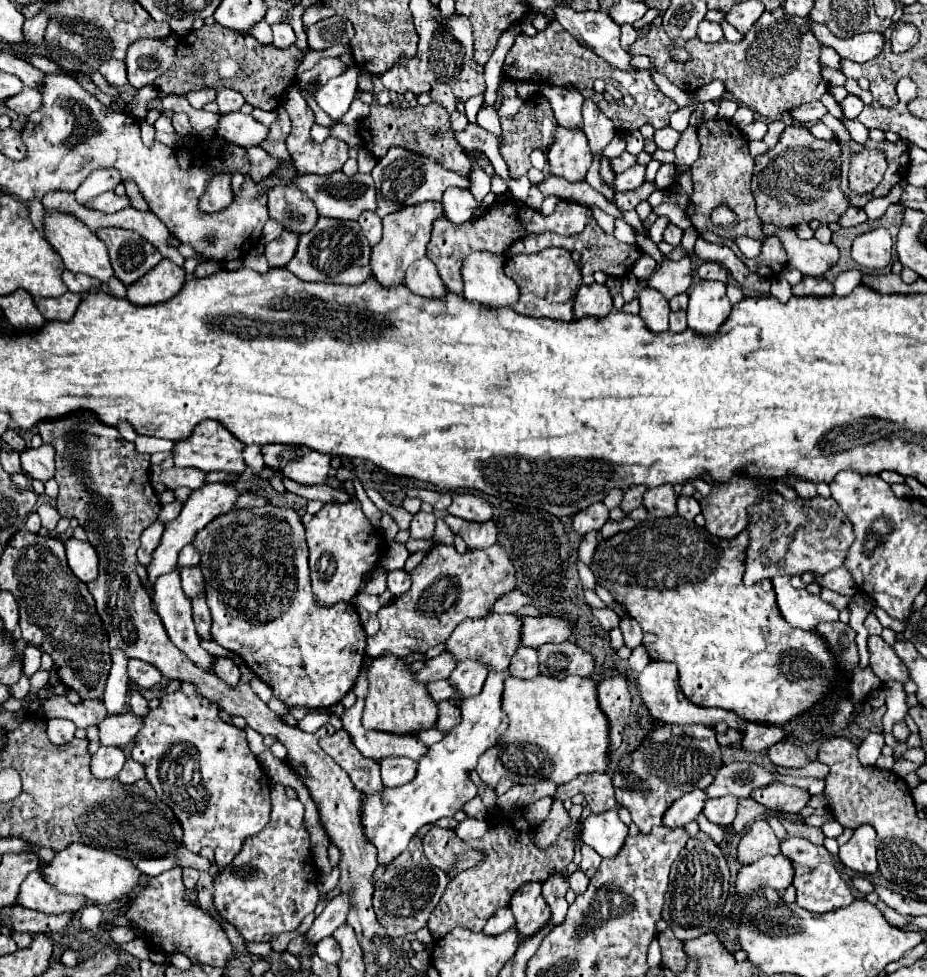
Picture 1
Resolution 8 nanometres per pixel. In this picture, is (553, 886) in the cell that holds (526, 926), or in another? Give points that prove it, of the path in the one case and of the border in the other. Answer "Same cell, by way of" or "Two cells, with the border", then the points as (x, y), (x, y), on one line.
Two cells, with the border (542, 882), (542, 895), (544, 896), (544, 899), (548, 902), (548, 905), (550, 906), (552, 912), (551, 920)

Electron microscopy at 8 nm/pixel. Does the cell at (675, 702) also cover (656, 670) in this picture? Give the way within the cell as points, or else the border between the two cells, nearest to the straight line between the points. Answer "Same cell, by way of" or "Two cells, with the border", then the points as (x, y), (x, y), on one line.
Same cell, by way of (663, 685)

